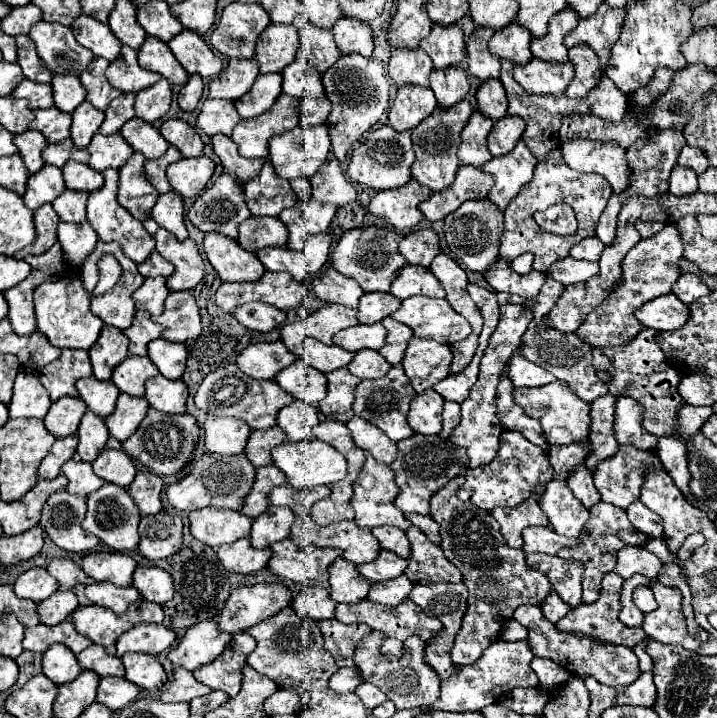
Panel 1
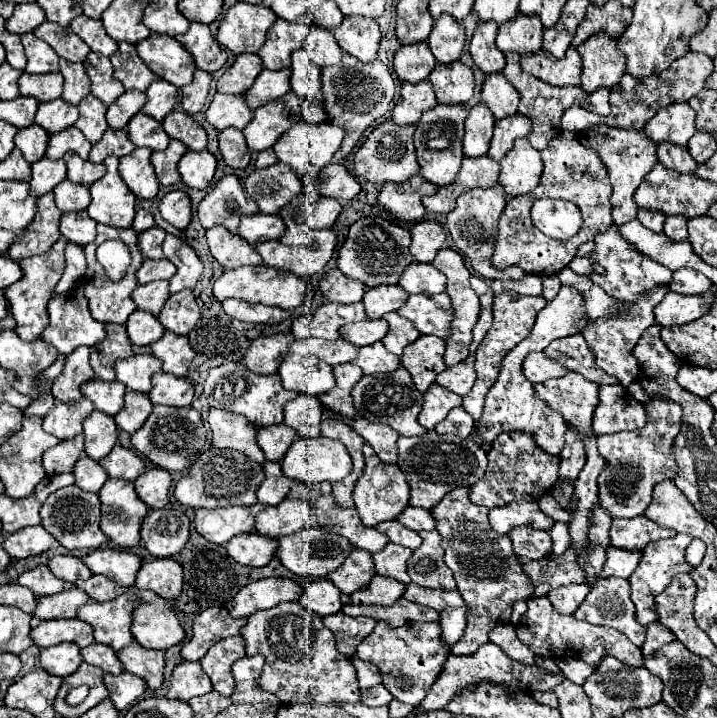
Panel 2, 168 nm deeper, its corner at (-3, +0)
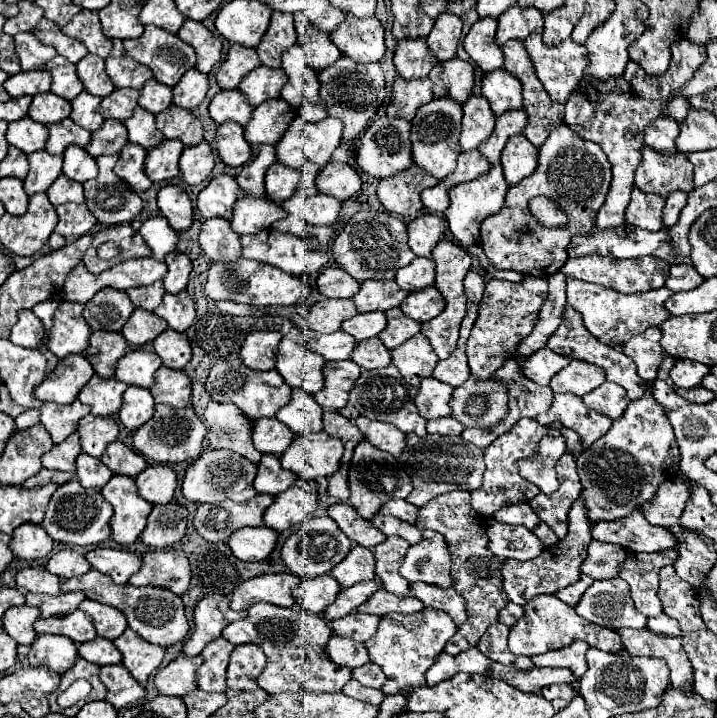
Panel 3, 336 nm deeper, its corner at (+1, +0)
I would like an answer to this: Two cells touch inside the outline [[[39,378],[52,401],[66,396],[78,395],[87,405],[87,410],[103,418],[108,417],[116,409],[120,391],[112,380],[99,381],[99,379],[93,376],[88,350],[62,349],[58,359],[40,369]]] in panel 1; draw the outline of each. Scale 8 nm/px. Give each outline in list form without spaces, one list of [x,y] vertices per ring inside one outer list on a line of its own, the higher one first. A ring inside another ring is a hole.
[[[62,349],[58,359],[39,371],[40,381],[52,401],[77,395],[77,381],[91,376],[93,368],[88,350],[80,349]]]
[[[94,376],[82,378],[77,381],[76,390],[87,405],[87,410],[99,417],[108,417],[116,409],[120,391],[112,380],[99,381]]]

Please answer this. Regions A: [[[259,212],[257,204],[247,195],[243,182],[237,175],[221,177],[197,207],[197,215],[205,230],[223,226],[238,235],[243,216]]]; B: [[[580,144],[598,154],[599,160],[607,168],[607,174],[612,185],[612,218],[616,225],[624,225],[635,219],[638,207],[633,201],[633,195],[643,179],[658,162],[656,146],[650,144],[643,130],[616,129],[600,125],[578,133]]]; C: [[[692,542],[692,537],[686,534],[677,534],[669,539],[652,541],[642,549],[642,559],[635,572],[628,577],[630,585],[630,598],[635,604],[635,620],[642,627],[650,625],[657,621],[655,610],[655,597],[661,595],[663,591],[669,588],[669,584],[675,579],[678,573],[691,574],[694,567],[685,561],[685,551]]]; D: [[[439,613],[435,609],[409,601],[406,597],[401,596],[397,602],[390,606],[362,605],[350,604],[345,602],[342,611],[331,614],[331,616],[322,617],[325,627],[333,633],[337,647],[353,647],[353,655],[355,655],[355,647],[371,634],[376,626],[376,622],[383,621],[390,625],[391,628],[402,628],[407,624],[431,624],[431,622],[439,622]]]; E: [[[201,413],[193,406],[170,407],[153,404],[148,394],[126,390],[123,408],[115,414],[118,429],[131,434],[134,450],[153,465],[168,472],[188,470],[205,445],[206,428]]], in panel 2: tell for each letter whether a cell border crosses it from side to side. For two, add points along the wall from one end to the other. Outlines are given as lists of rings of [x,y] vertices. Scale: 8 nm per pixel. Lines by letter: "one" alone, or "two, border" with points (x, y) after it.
A: one
B: one
C: one
D: two, border (341, 612), (353, 617), (364, 615), (372, 618), (375, 622)
E: two, border (154, 404), (144, 422), (131, 434)

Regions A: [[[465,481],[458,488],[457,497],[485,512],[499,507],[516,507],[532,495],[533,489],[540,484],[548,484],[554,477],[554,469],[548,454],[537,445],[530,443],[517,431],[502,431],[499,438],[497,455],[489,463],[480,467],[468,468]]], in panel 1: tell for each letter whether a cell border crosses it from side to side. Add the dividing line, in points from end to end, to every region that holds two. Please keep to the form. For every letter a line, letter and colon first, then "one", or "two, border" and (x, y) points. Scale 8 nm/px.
A: one

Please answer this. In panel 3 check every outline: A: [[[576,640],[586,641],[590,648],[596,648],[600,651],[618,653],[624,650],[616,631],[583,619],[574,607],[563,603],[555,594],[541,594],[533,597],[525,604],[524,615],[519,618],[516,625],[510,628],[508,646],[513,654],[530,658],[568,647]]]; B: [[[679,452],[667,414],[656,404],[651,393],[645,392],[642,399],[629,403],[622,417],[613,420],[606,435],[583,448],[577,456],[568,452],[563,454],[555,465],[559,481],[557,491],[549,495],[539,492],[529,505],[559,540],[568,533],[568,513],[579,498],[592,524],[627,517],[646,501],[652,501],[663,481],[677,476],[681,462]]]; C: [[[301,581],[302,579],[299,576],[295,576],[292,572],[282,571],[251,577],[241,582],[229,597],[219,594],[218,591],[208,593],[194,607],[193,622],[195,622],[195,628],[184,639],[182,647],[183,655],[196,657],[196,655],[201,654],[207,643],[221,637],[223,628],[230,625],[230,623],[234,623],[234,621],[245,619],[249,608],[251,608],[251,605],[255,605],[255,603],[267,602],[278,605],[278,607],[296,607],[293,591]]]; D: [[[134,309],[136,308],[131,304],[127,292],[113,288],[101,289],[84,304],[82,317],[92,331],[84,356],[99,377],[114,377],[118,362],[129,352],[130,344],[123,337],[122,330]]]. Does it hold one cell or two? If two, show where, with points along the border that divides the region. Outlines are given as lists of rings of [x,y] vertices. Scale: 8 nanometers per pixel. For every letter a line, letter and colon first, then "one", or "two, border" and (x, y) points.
A: one
B: two, border (576, 456), (576, 473), (581, 486), (580, 497)
C: two, border (229, 597), (229, 605), (234, 610), (247, 611)
D: two, border (92, 331), (110, 330), (121, 332)

